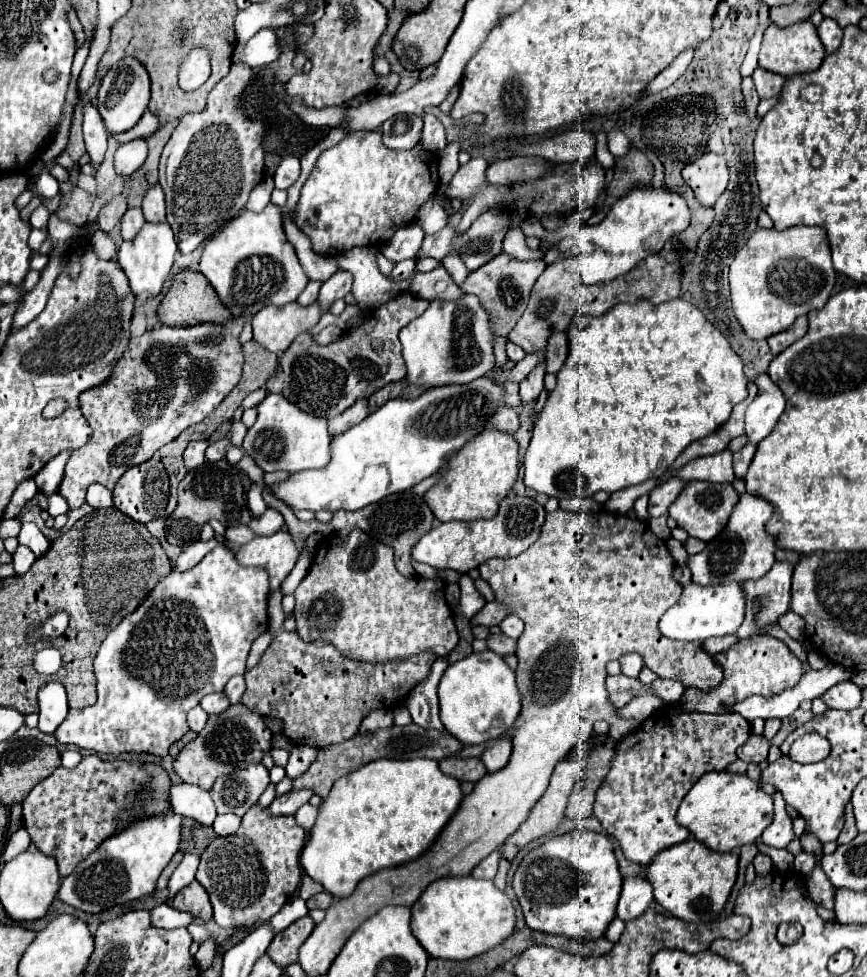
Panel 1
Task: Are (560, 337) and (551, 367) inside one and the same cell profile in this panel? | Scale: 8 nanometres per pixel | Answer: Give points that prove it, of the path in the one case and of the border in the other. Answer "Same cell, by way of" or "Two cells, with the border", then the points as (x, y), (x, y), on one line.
Same cell, by way of (552, 352)

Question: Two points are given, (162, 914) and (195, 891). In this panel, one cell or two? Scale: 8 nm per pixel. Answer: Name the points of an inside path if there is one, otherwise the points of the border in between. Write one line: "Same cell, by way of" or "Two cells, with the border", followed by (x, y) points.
Two cells, with the border (170, 903), (171, 906), (174, 907), (174, 909), (177, 909), (178, 911), (188, 912), (189, 914), (192, 914), (195, 917)

